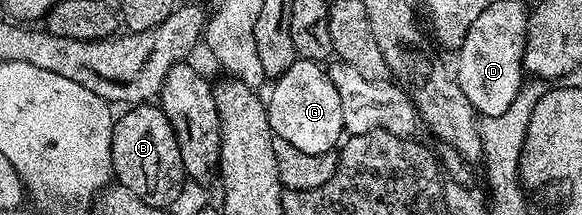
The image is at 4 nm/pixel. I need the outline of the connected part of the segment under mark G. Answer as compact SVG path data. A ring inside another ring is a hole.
M298 57L287 73L276 76L274 83L273 92L267 95L267 106L276 138L291 141L303 153L327 153L342 142L345 122L339 89L335 89L328 70L320 62Z

